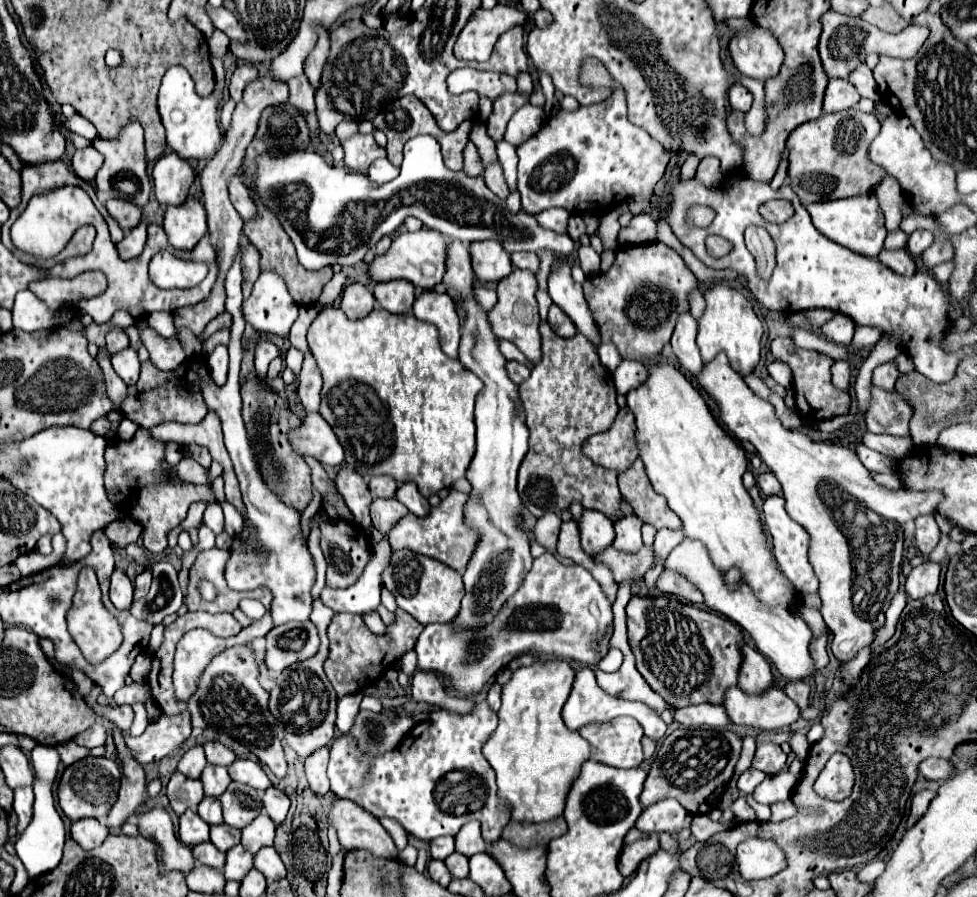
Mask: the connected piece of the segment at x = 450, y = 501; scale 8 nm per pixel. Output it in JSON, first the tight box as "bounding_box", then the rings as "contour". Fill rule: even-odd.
{"bounding_box":[388,491,478,571],"contour":[[[450,491],[438,507],[430,509],[430,513],[426,517],[416,517],[416,515],[408,513],[388,533],[392,551],[410,549],[414,553],[438,559],[440,563],[444,563],[456,571],[464,571],[474,553],[474,547],[478,543],[478,535],[472,529],[468,529],[466,525],[462,525],[462,505],[466,503],[466,499],[468,499],[468,495],[464,495],[460,491]]]}

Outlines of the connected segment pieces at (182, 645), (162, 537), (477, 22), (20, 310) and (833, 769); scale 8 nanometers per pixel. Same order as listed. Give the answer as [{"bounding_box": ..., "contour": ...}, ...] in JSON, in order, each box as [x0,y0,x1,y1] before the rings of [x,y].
[{"bounding_box":[174,629,234,701],"contour":[[[194,629],[188,631],[176,647],[176,657],[174,657],[174,695],[180,701],[188,701],[192,693],[196,691],[200,673],[208,667],[208,661],[222,653],[224,649],[234,647],[228,643],[224,647],[224,641],[230,641],[234,637],[216,637],[206,629]]]},{"bounding_box":[132,473,216,553],"contour":[[[172,473],[168,475],[168,485],[156,485],[156,489],[140,489],[134,499],[134,505],[132,505],[132,517],[144,527],[144,533],[142,533],[144,547],[152,553],[162,553],[168,545],[168,539],[166,539],[168,531],[178,527],[186,519],[190,503],[200,501],[200,499],[207,503],[216,501],[210,486],[178,481],[178,477],[174,477]]]},{"bounding_box":[456,3,528,61],"contour":[[[498,3],[490,11],[476,9],[456,39],[456,59],[488,61],[496,39],[516,25],[524,27],[526,21],[528,15],[510,3]]]},{"bounding_box":[12,289,74,331],"contour":[[[28,289],[20,291],[16,295],[14,307],[12,307],[12,319],[14,327],[22,331],[38,331],[38,329],[48,329],[48,327],[58,327],[64,325],[74,317],[74,309],[60,309],[60,311],[50,311],[36,295],[32,295]]]},{"bounding_box":[814,753,854,801],"contour":[[[834,753],[822,769],[814,791],[830,801],[844,801],[854,787],[852,763],[844,753]]]}]

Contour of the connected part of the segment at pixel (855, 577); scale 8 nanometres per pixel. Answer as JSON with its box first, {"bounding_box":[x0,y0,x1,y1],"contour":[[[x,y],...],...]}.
{"bounding_box":[696,353,942,661],"contour":[[[720,353],[712,363],[704,365],[704,371],[696,377],[700,387],[718,403],[720,421],[726,429],[740,441],[750,441],[762,461],[770,467],[776,479],[782,485],[786,499],[786,513],[810,533],[810,565],[820,581],[820,613],[834,633],[832,653],[842,661],[850,661],[862,647],[868,647],[874,641],[874,633],[884,625],[884,611],[890,605],[890,599],[898,591],[900,577],[900,557],[902,557],[902,529],[906,521],[912,521],[920,515],[934,513],[936,505],[942,501],[940,491],[906,491],[906,489],[886,489],[878,485],[868,469],[860,463],[856,453],[848,447],[834,443],[816,443],[804,433],[788,431],[776,419],[774,407],[768,401],[754,395],[754,391],[744,383],[744,379],[730,369],[728,359]]]}

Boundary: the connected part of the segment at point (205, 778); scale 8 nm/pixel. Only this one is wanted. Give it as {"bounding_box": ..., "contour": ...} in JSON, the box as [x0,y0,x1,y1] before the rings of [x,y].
{"bounding_box":[200,765,230,797],"contour":[[[206,765],[206,769],[202,771],[200,781],[204,783],[204,793],[210,797],[220,797],[224,793],[224,789],[228,789],[230,785],[230,775],[226,771],[226,767],[218,767],[218,765]]]}

